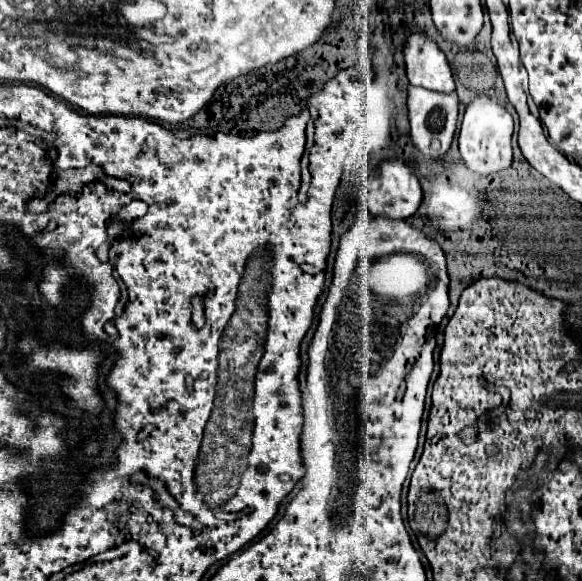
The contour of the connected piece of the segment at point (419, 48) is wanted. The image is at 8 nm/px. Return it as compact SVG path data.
M411 35L405 43L407 79L415 87L425 87L437 93L453 93L455 81L445 55L437 43L425 35Z

